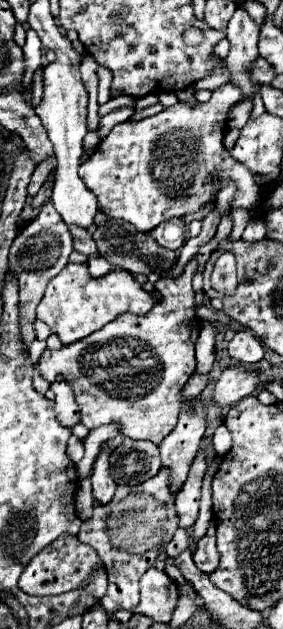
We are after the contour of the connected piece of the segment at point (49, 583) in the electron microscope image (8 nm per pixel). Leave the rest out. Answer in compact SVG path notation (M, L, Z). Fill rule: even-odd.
M64 534L32 558L32 562L24 568L20 576L18 588L30 596L57 595L80 586L84 580L94 574L98 567L105 570L102 560L92 548L82 544L78 538Z

